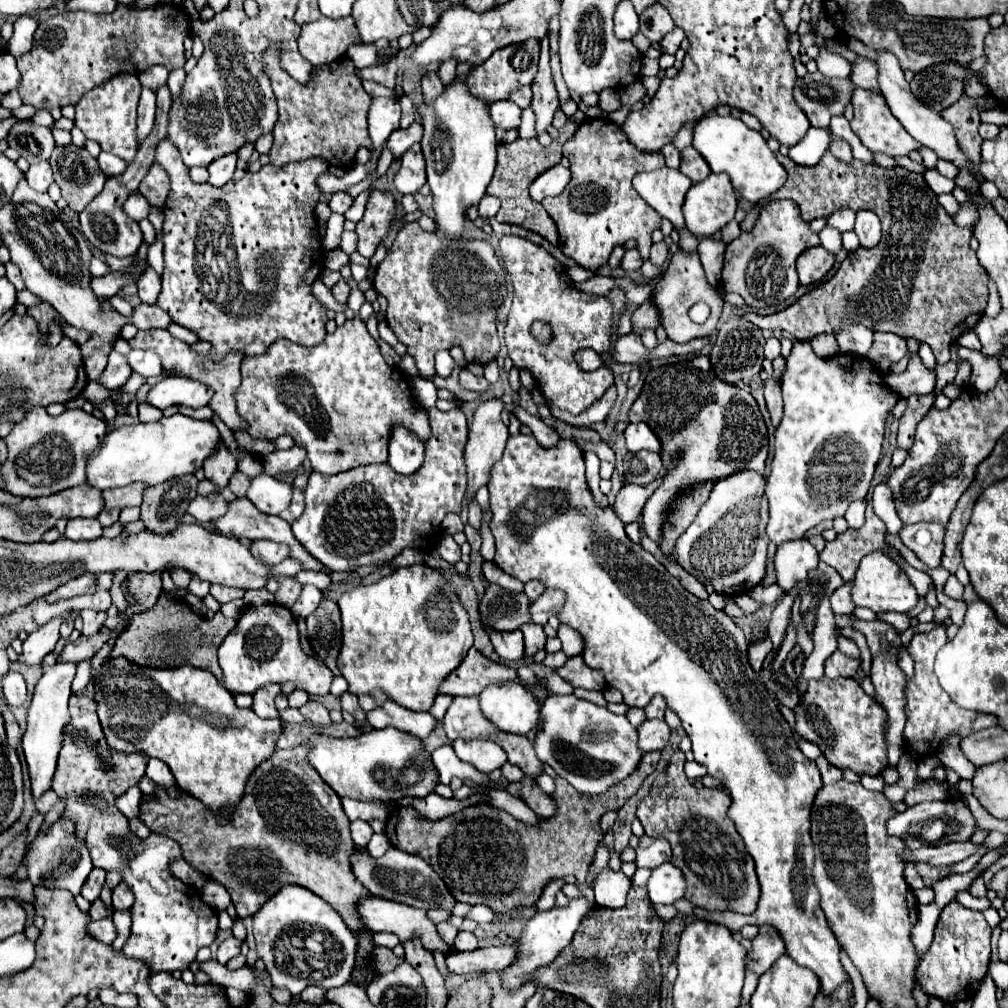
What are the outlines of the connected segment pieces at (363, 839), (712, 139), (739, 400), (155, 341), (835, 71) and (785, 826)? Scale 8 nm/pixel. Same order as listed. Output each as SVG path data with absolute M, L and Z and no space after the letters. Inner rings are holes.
M352 821L350 829L352 829L352 839L354 839L356 847L358 847L358 849L364 849L364 847L368 845L372 833L374 833L372 827L370 827L366 821Z
M710 113L702 117L694 127L692 147L706 159L712 173L722 173L722 171L728 173L734 191L740 193L752 205L772 195L786 183L786 171L778 163L770 147L766 145L766 139L732 115L720 117L716 113Z
M696 357L692 361L650 369L642 393L628 411L628 421L644 421L652 427L662 441L664 463L668 463L674 453L682 451L680 463L666 475L662 487L656 489L642 511L644 529L656 543L660 543L660 529L666 519L666 511L682 489L704 481L718 481L742 469L764 473L768 435L758 403L748 391L718 381L708 357Z
M166 329L138 331L136 337L130 339L130 345L132 345L132 349L148 349L148 351L158 353L166 371L176 371L178 375L202 381L204 385L212 387L216 391L216 395L212 397L208 407L214 413L220 415L220 419L228 425L228 429L232 429L232 431L248 431L248 423L236 413L236 399L234 399L234 393L240 387L240 361L242 361L240 353L232 351L222 363L216 363L211 359L209 353L194 353L194 351L190 351L190 345L186 345L184 341L174 339Z
M820 47L816 63L818 63L818 71L822 75L846 78L851 72L851 64L844 57L840 57L838 53L828 51L826 47Z
M514 435L508 439L508 445L504 449L504 455L500 461L496 461L496 465L492 467L492 473L490 473L490 481L488 481L488 491L490 491L490 509L492 509L492 523L490 523L490 529L492 529L492 535L496 539L496 557L494 557L494 563L506 571L508 575L512 577L518 577L522 583L528 583L532 579L538 579L542 581L546 587L554 587L554 589L562 589L566 591L566 605L562 609L562 613L558 615L560 623L566 623L570 627L574 627L582 639L584 639L584 661L592 667L592 669L602 669L604 671L604 677L606 677L606 683L614 689L618 689L622 695L624 695L624 703L628 707L646 707L648 701L660 693L664 695L668 707L672 707L678 717L682 719L682 727L684 731L688 733L690 741L692 741L692 751L694 751L694 757L698 763L706 765L708 767L708 773L716 779L720 779L724 783L724 787L728 789L730 797L732 797L732 805L730 805L730 811L728 811L728 817L734 821L738 833L742 835L744 843L746 843L746 851L754 857L756 861L756 873L758 873L758 879L762 881L762 895L760 895L760 901L758 901L758 909L752 913L752 915L738 915L738 913L732 913L732 911L724 911L724 913L708 913L700 907L696 907L694 915L698 915L700 919L706 919L706 921L716 921L716 923L722 923L726 925L728 929L740 929L744 923L752 923L752 925L774 925L780 935L784 937L784 943L786 943L786 951L788 955L802 967L808 967L812 969L824 991L826 993L832 993L840 983L846 981L846 971L844 967L840 965L840 945L832 933L832 929L828 927L826 923L826 917L824 917L824 911L820 907L820 893L812 881L812 867L814 867L814 843L812 843L812 837L810 837L810 809L812 809L812 801L816 797L816 793L822 789L822 779L820 779L820 771L816 769L816 763L810 761L808 757L804 757L804 753L796 747L796 741L794 741L794 735L792 735L792 729L790 725L786 723L786 719L782 717L782 713L778 715L778 705L776 701L772 701L772 697L766 693L766 687L762 683L762 679L756 679L756 673L752 671L750 663L748 663L748 641L746 641L746 635L742 633L742 629L724 613L724 611L716 611L708 601L702 601L698 597L694 597L692 593L688 593L680 581L676 581L676 577L672 577L664 565L660 561L656 561L656 557L648 551L644 551L638 543L632 543L626 533L624 533L624 523L614 515L614 511L608 507L608 509L600 509L586 485L586 477L584 477L584 453L580 451L580 447L574 443L574 441L560 441L558 445L550 447L550 449L544 449L536 443L534 435Z

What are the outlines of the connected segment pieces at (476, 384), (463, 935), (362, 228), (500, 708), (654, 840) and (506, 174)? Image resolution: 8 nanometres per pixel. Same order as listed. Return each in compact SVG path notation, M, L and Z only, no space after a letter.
M462 369L460 371L460 385L468 391L474 391L474 393L484 393L488 389L488 381L484 377L476 377L472 375L468 369Z
M458 931L454 945L456 945L458 951L476 951L478 949L478 939L470 931Z
M372 191L366 213L356 225L358 233L358 253L370 259L376 247L386 239L392 219L396 215L396 201L388 191Z
M520 683L490 685L480 693L480 707L506 733L526 735L540 719L540 703Z
M642 835L640 843L636 847L636 865L638 867L648 867L648 869L656 869L662 863L670 861L672 851L670 851L670 843L664 841L662 837L648 837Z
M516 139L514 143L500 143L498 145L498 165L494 171L494 177L486 189L488 195L496 195L502 201L500 211L496 213L496 219L500 223L510 223L510 225L520 225L528 231L534 231L548 239L552 245L558 245L558 229L550 215L544 211L544 207L536 201L530 199L528 187L530 183L544 173L546 169L552 167L552 161L548 159L548 149L538 143L538 139Z

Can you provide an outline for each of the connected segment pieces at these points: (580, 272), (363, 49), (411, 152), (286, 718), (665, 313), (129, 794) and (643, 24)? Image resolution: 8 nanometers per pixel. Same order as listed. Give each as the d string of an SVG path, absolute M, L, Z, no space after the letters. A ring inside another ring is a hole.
M564 267L564 273L566 273L572 281L576 281L576 283L582 283L582 281L588 281L590 277L594 277L594 273L584 271L582 267Z
M376 41L376 43L364 43L364 45L352 45L348 49L348 57L354 61L356 69L364 69L370 65L376 65L380 59L388 61L388 57L378 57L378 49L388 47L388 41Z
M420 143L412 145L404 153L404 157L400 157L400 161L402 161L402 167L394 177L396 189L400 193L418 193L420 187L426 183L426 165L424 165Z
M288 707L284 711L278 711L278 715L280 715L280 719L284 723L304 723L304 717L300 715L300 711L298 709L292 709L292 707Z
M674 253L672 255L672 261L668 265L668 269L662 273L662 279L656 283L656 289L652 293L652 303L654 307L658 309L658 315L660 315L660 325L666 329L666 335L668 339L676 341L676 343L688 343L690 339L696 339L698 337L704 337L710 335L720 319L720 313L722 313L722 305L724 301L720 299L720 295L708 285L706 277L704 277L704 269L702 269L702 263L698 259L698 253ZM698 302L708 303L710 307L710 317L708 321L705 321L704 325L696 325L690 321L688 317L688 309Z
M132 787L132 789L128 789L124 795L120 795L116 799L116 807L126 813L126 819L138 817L138 811L140 811L140 795L142 795L140 789L138 787Z
M654 3L652 7L648 7L642 15L640 15L640 31L650 39L650 41L660 41L666 33L670 33L674 29L674 21L670 17L670 13Z

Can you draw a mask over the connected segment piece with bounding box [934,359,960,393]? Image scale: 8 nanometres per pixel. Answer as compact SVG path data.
M960 359L958 361L948 361L946 365L938 365L938 379L936 379L936 389L934 389L936 393L940 393L946 383L952 383L954 381L958 363L960 363Z

